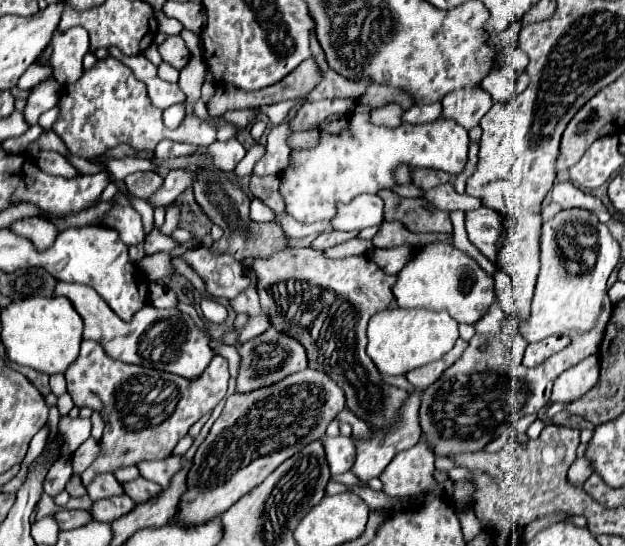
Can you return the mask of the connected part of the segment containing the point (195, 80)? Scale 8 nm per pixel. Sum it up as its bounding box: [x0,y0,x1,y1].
[179,57,207,115]

